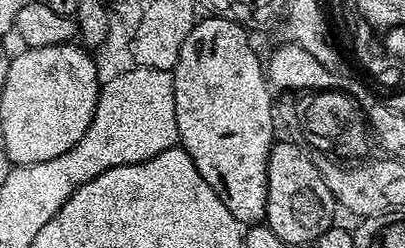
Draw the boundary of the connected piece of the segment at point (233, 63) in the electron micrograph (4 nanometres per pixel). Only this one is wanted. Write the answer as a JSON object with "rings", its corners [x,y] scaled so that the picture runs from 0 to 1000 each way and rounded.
{"rings":[[[499,65],[479,101],[472,141],[462,141],[459,165],[452,169],[452,206],[442,206],[437,266],[422,282],[430,319],[432,476],[440,480],[442,585],[444,597],[462,609],[462,625],[472,625],[472,657],[481,657],[491,706],[501,706],[501,722],[511,722],[511,754],[521,754],[521,770],[531,770],[531,786],[541,786],[551,835],[560,835],[560,851],[570,851],[570,867],[580,867],[580,883],[593,891],[598,911],[612,915],[652,895],[659,851],[659,657],[664,653],[664,617],[679,581],[672,391],[677,379],[669,371],[659,294],[649,274],[649,246],[635,234],[635,214],[625,202],[622,173],[615,169],[617,137],[605,105],[585,101],[558,69],[514,65]]]}

